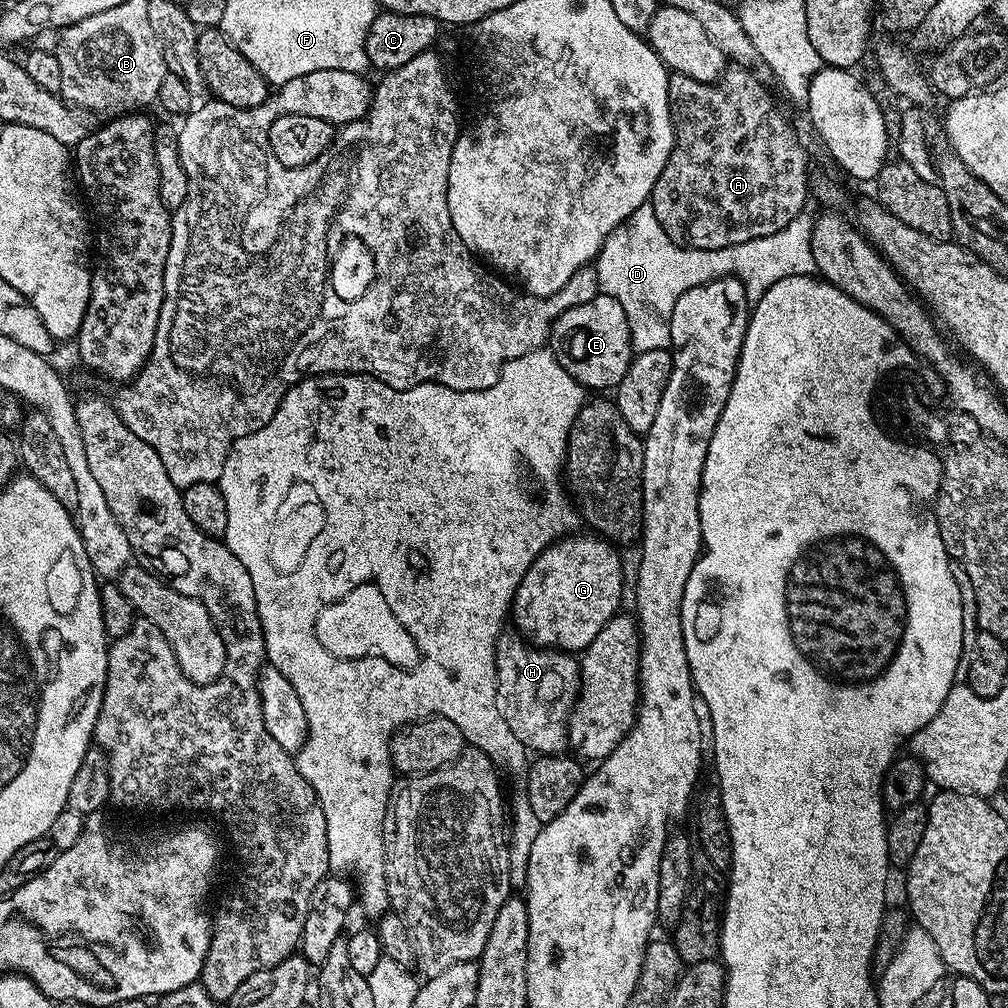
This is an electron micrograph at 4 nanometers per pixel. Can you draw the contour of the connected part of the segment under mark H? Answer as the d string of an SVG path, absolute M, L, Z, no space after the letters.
M505 631L496 639L496 708L506 726L510 726L510 734L514 734L525 748L546 756L563 753L568 744L566 721L580 691L579 659L559 650L537 648L529 644L523 635L512 632Z

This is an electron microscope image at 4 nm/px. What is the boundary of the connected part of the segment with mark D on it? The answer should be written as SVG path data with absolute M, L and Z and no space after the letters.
M651 203L638 206L630 218L626 218L606 238L600 255L594 261L598 274L598 282L603 295L614 298L618 306L626 312L626 322L630 326L632 347L636 352L668 348L671 345L670 318L674 314L674 302L686 294L686 290L694 290L694 286L717 280L723 276L734 276L742 282L749 302L755 302L774 286L774 282L782 282L787 276L810 276L816 272L816 263L812 253L812 220L801 214L782 230L772 236L754 238L750 242L742 242L725 248L690 248L683 244L675 244L668 237L666 230L658 222Z

